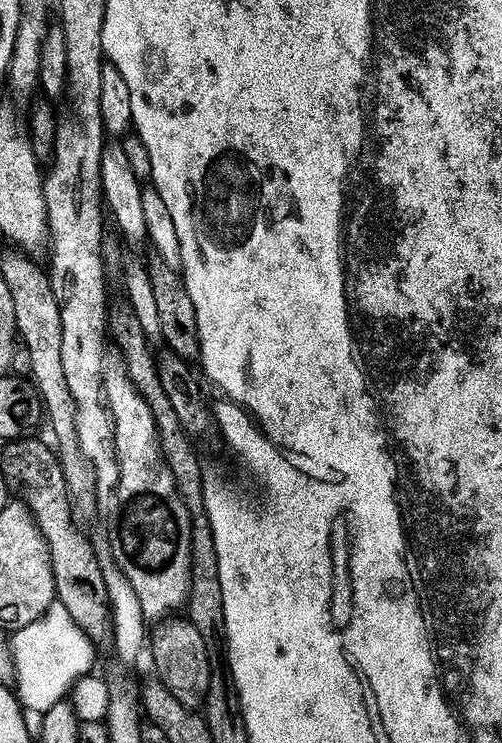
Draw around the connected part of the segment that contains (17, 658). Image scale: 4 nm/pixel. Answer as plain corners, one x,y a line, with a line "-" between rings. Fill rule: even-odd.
58,599
53,600
52,603
50,604
50,606
47,608
47,610
46,610
46,611
43,613
43,615
41,615
38,619
36,619
36,620
35,620
34,622
32,622
32,623
28,623
26,626
24,626
24,627
22,627
22,628
15,629
15,630
13,631
13,634
12,634
11,636
13,636
13,638
12,638
12,658
13,658
13,660
14,660
14,674
15,674
15,676
16,676
16,684
14,683
14,690
15,690
15,692
16,692
16,694
17,694
17,699
18,699
18,701
20,702
21,707
22,707
23,709
26,709
29,713
31,713
30,711
32,711
32,712
36,712
35,714
42,714
42,713
45,712
46,710
50,709
52,706
56,705
58,701
60,701
60,700
62,700
62,699
65,699
65,698
69,695
69,692
71,691
71,687
72,687
73,684
75,683
75,680
77,679
77,677
79,677
79,676
84,676
84,675
89,675
89,674
93,671
92,666
93,666
93,664
94,664
94,654
96,654
96,647
95,647
94,643
92,643
92,640
89,639
88,636
86,636
85,632
81,630
81,627
78,626
78,624
77,624
76,622
74,622
74,620
72,619
72,617
70,616
70,614
67,613
67,611
66,611
66,606
63,606
63,605
61,604
60,600
58,600
-
56,624
64,624
64,636
65,636
66,639
68,639
68,640
80,640
80,656
76,656
76,657
74,657
73,660
72,660
72,652
71,652
70,649
68,649
68,648
56,648

